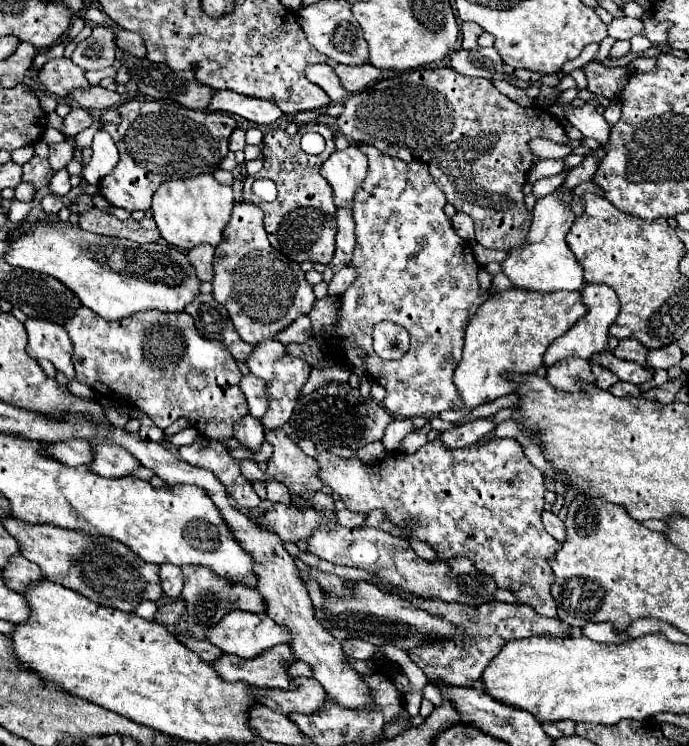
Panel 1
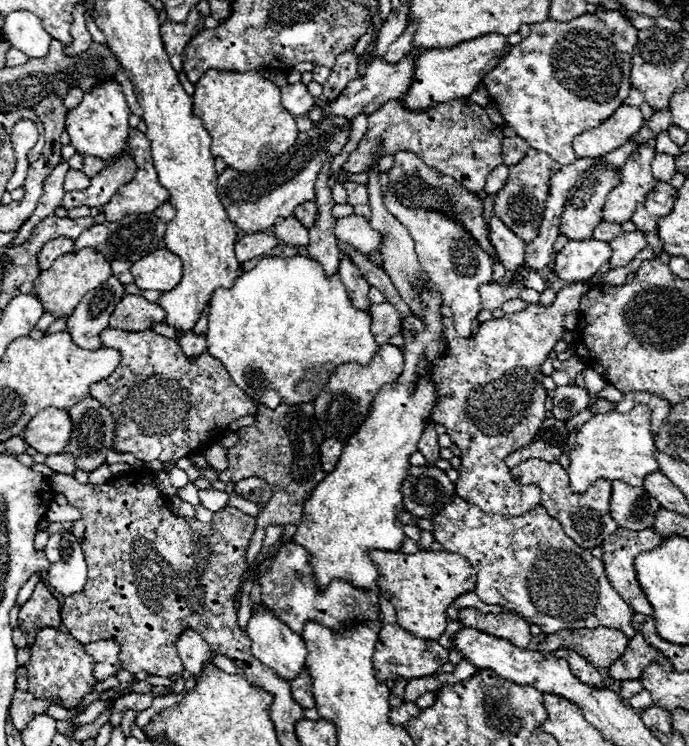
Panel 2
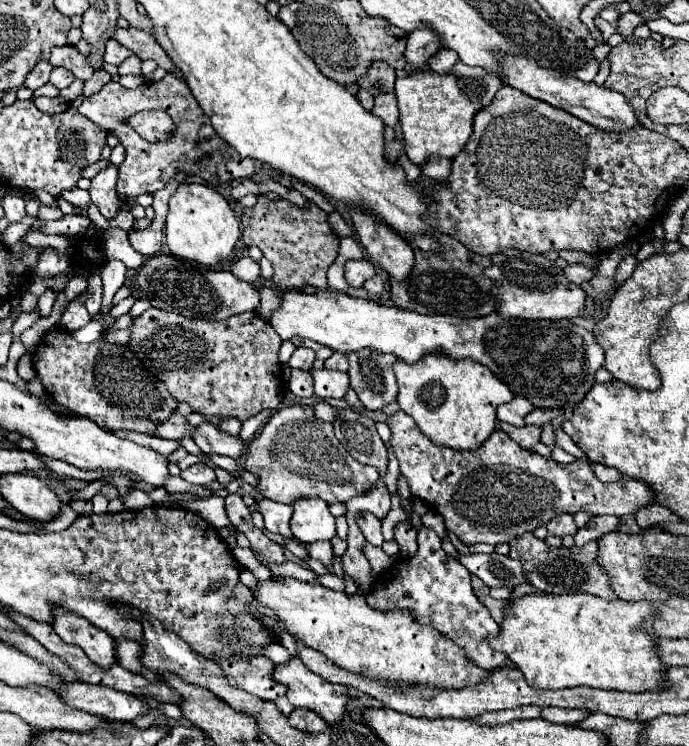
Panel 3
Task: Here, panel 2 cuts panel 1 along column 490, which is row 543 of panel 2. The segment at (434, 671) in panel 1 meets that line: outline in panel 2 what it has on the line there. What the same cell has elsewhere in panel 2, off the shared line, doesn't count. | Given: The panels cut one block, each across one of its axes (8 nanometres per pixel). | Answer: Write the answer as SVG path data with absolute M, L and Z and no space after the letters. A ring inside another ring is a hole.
M618 526L618 532L606 536L606 540L602 542L602 562L604 562L604 570L606 570L606 576L608 580L612 582L612 586L616 588L616 592L640 614L646 614L646 616L652 616L654 614L654 608L650 606L646 594L642 592L640 588L640 582L636 578L636 570L634 570L634 558L642 552L642 550L652 550L656 548L658 544L662 542L662 536L658 536L654 530L646 530L646 532L630 532L622 526Z

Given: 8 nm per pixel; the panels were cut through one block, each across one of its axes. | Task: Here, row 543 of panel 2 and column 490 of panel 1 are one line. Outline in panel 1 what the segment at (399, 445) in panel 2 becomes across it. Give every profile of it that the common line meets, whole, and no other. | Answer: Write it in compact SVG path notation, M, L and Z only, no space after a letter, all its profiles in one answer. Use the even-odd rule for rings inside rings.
M512 288L492 294L468 324L464 336L464 354L454 370L454 384L462 398L462 406L442 412L440 418L458 422L476 406L516 392L518 384L510 376L514 372L534 374L544 364L546 348L558 336L566 334L584 314L586 306L580 300L580 292L536 294Z

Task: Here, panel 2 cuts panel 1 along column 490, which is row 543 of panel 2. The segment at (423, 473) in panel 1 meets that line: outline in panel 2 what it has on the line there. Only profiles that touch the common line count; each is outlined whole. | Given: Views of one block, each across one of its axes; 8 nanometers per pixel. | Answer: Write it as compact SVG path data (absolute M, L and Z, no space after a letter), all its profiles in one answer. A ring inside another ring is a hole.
M454 498L452 504L444 506L440 514L432 518L432 522L434 538L442 544L446 552L456 552L468 558L470 562L480 562L476 566L478 582L474 592L486 604L500 604L506 610L526 616L526 620L530 620L530 624L538 624L544 634L570 628L598 626L622 630L628 640L636 634L636 630L632 628L634 610L624 602L624 598L614 590L614 586L606 578L602 560L598 560L590 554L590 550L580 548L574 540L570 540L564 534L560 522L552 518L542 506L536 506L522 516L498 516L486 514L476 504L470 504L462 498Z

